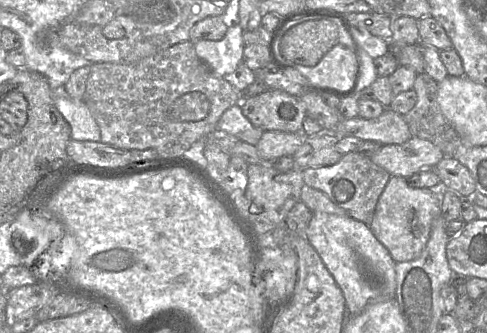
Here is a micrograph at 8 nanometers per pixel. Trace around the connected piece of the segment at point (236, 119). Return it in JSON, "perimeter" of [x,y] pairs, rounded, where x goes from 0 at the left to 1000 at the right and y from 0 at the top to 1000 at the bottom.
{"perimeter":[[[493,312],[474,318],[454,345],[446,384],[522,438],[530,432],[542,396],[501,348]]]}

